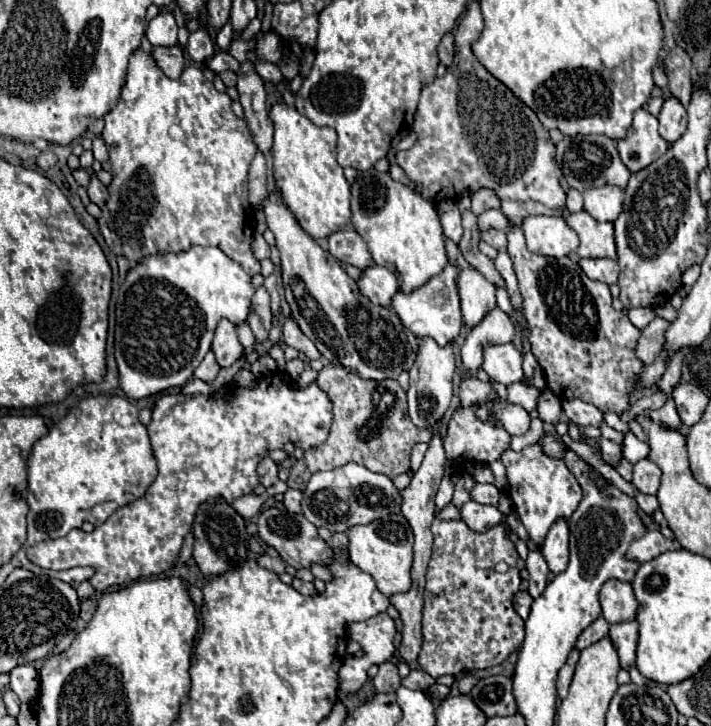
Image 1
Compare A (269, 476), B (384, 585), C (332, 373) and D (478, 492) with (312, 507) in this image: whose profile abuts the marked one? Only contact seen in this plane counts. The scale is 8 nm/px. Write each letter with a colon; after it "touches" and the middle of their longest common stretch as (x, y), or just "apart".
A: apart
B: touches (373, 520)
C: touches (346, 464)
D: apart

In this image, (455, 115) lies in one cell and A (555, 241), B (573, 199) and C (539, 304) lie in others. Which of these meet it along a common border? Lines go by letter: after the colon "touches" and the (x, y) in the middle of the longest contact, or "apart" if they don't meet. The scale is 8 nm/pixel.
A: touches (541, 214)
B: touches (565, 203)
C: touches (515, 224)

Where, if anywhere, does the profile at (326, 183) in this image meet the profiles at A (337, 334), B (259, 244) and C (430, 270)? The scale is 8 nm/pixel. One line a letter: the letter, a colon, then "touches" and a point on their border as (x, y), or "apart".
A: touches (296, 220)
B: apart
C: touches (349, 205)

